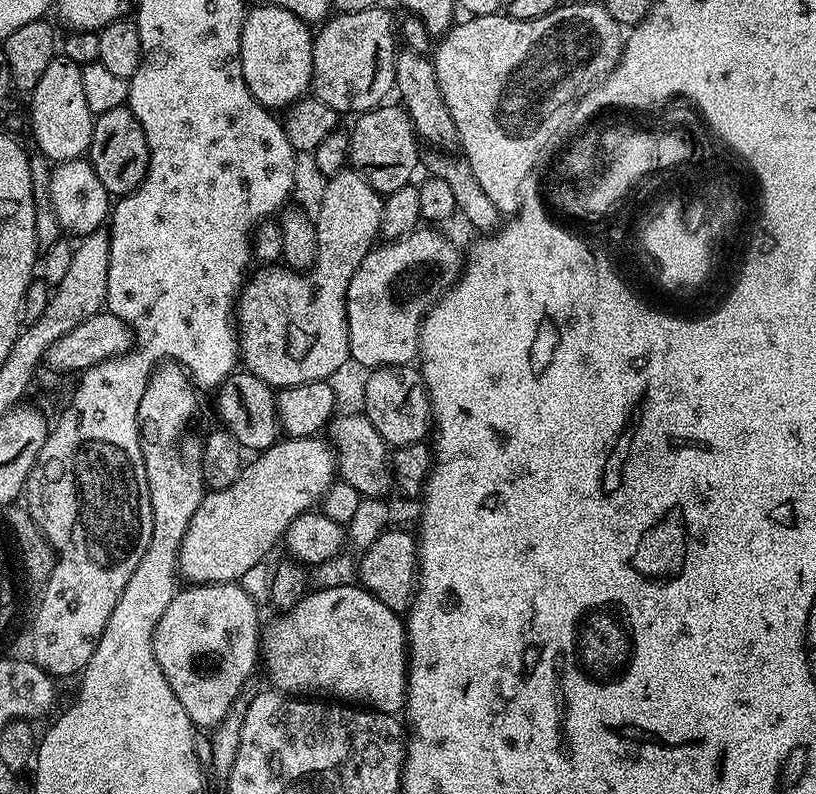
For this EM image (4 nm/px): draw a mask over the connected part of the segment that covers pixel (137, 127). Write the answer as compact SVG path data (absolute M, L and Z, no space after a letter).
M128 106L106 110L106 114L95 117L92 122L92 137L86 153L98 182L116 198L125 197L135 191L147 176L150 150L146 134Z

